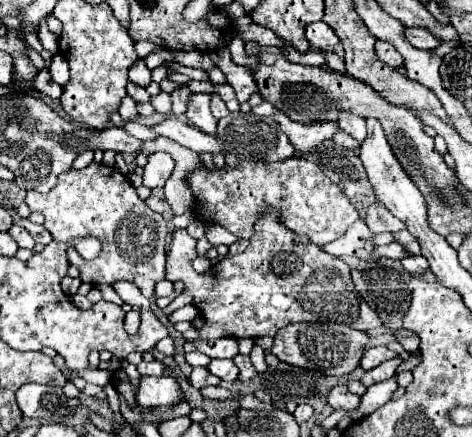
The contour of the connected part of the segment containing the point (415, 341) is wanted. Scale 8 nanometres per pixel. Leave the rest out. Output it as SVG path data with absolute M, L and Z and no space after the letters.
M417 335L411 337L396 336L396 340L405 348L410 354L415 354L419 350L420 339Z

